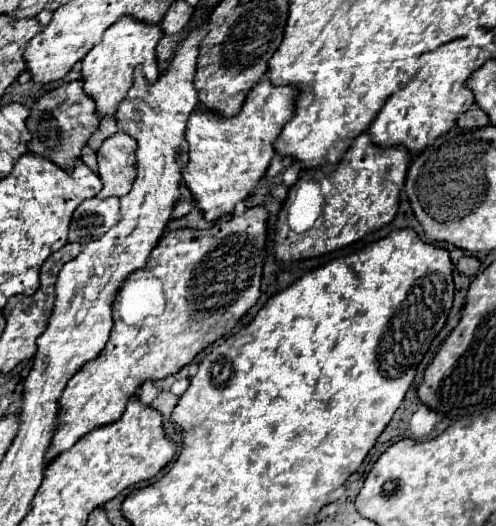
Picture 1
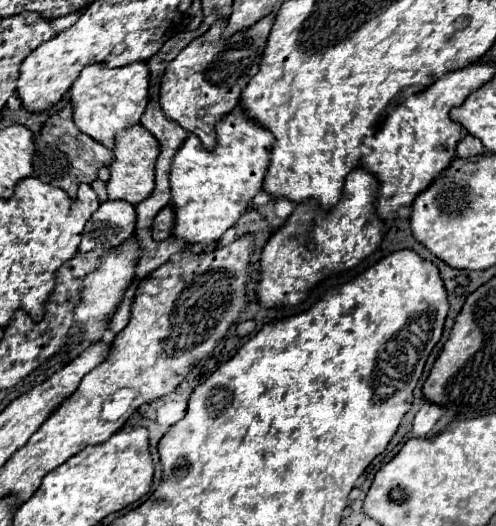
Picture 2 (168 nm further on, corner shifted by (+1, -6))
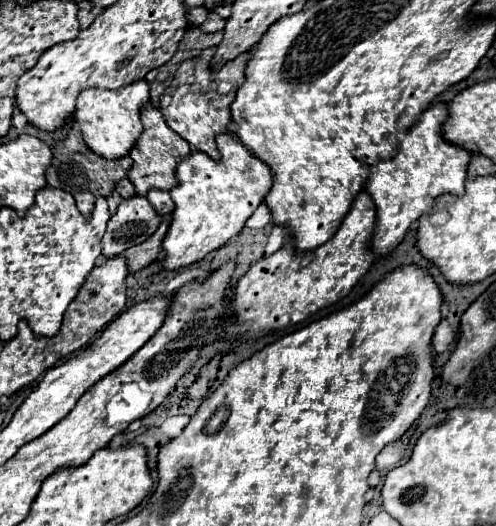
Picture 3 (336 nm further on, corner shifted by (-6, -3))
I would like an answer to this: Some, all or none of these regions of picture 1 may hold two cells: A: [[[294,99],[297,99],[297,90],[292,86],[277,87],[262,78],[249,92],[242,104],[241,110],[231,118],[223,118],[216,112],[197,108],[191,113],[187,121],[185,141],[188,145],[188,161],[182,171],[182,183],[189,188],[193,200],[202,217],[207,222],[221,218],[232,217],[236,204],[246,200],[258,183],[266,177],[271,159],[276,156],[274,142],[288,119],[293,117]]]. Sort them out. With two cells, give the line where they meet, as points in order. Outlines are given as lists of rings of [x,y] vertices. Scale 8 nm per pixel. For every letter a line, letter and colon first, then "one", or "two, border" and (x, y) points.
A: one

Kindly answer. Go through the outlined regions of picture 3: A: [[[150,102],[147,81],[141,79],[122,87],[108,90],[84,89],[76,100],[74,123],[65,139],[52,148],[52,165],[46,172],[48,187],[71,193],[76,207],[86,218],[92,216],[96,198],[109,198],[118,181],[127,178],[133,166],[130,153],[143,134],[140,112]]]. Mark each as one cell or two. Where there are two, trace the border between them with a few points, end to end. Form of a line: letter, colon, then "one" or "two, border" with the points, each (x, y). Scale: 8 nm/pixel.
A: two, border (75, 125), (79, 129), (84, 142), (99, 156), (109, 160), (129, 156)

